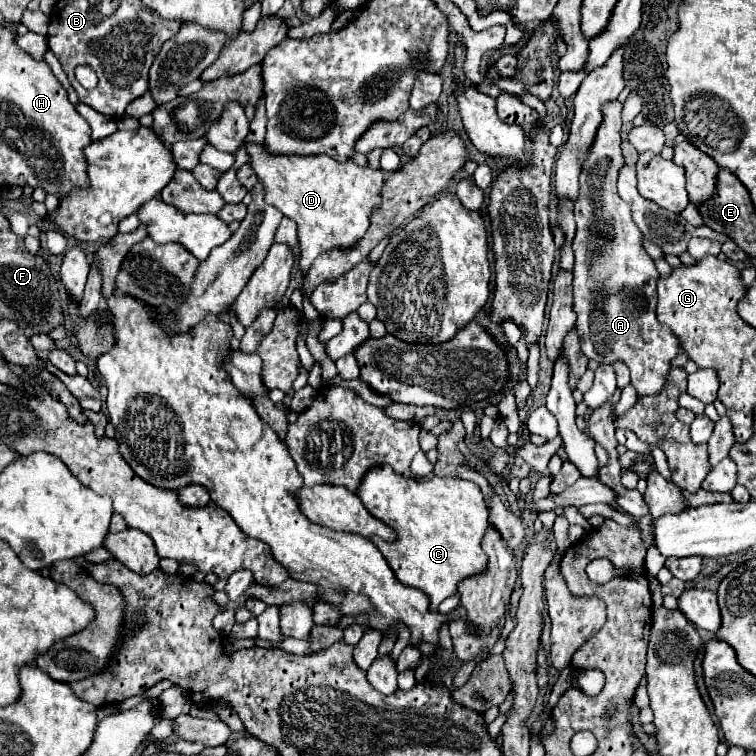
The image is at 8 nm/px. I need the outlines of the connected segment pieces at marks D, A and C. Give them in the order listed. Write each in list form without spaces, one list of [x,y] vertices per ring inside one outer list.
[[[247,143],[245,149],[251,169],[265,185],[265,201],[297,223],[297,239],[301,247],[299,265],[303,273],[309,271],[311,261],[319,253],[329,249],[347,249],[365,235],[369,213],[379,205],[379,191],[385,181],[381,169],[365,169],[351,161],[339,163],[325,155],[275,155],[257,143]]]
[[[609,101],[601,107],[603,121],[597,129],[593,145],[587,153],[583,169],[579,173],[579,197],[575,201],[577,233],[573,239],[575,267],[573,267],[573,311],[577,315],[575,331],[579,335],[581,353],[593,361],[615,363],[623,361],[631,371],[631,385],[639,395],[657,395],[665,385],[665,375],[671,369],[671,359],[681,353],[679,339],[657,321],[657,269],[653,259],[641,245],[641,231],[631,219],[629,205],[617,195],[617,173],[625,163],[621,155],[621,103]]]
[[[377,465],[371,467],[361,479],[357,487],[357,497],[363,501],[365,509],[375,519],[383,521],[397,533],[395,541],[385,541],[378,536],[372,536],[370,540],[373,541],[373,545],[383,553],[395,577],[403,585],[417,587],[429,595],[433,609],[437,609],[443,599],[451,597],[457,591],[459,581],[485,571],[485,551],[481,549],[481,537],[489,525],[489,515],[483,503],[483,495],[479,487],[473,485],[473,481],[449,479],[437,475],[427,479],[415,479],[395,473],[389,465]]]

